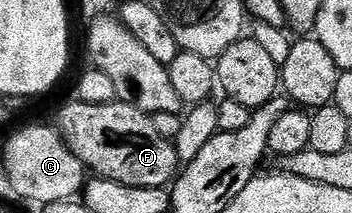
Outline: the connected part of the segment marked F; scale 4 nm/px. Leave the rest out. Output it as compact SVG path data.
M79 98L73 101L59 110L56 126L67 146L99 179L136 189L163 188L177 179L182 168L178 152L173 141L157 133L147 113L119 100L98 104Z

